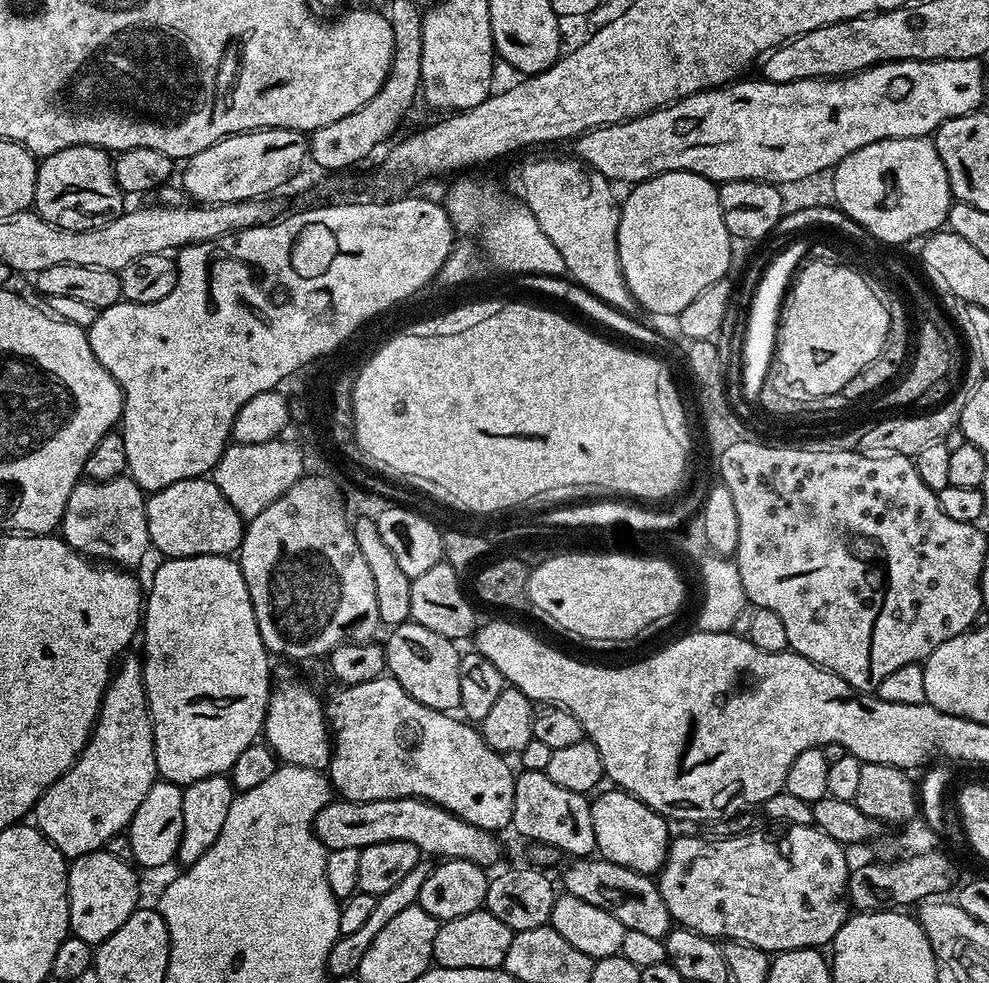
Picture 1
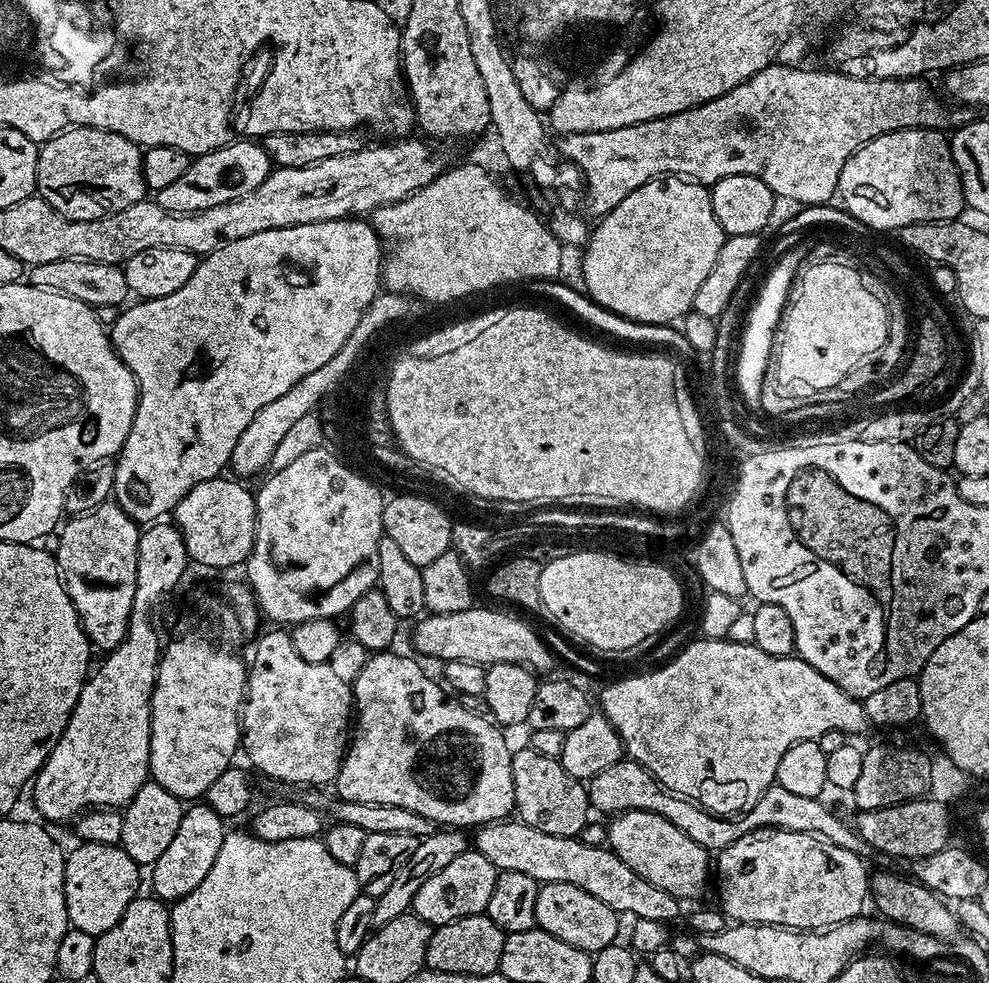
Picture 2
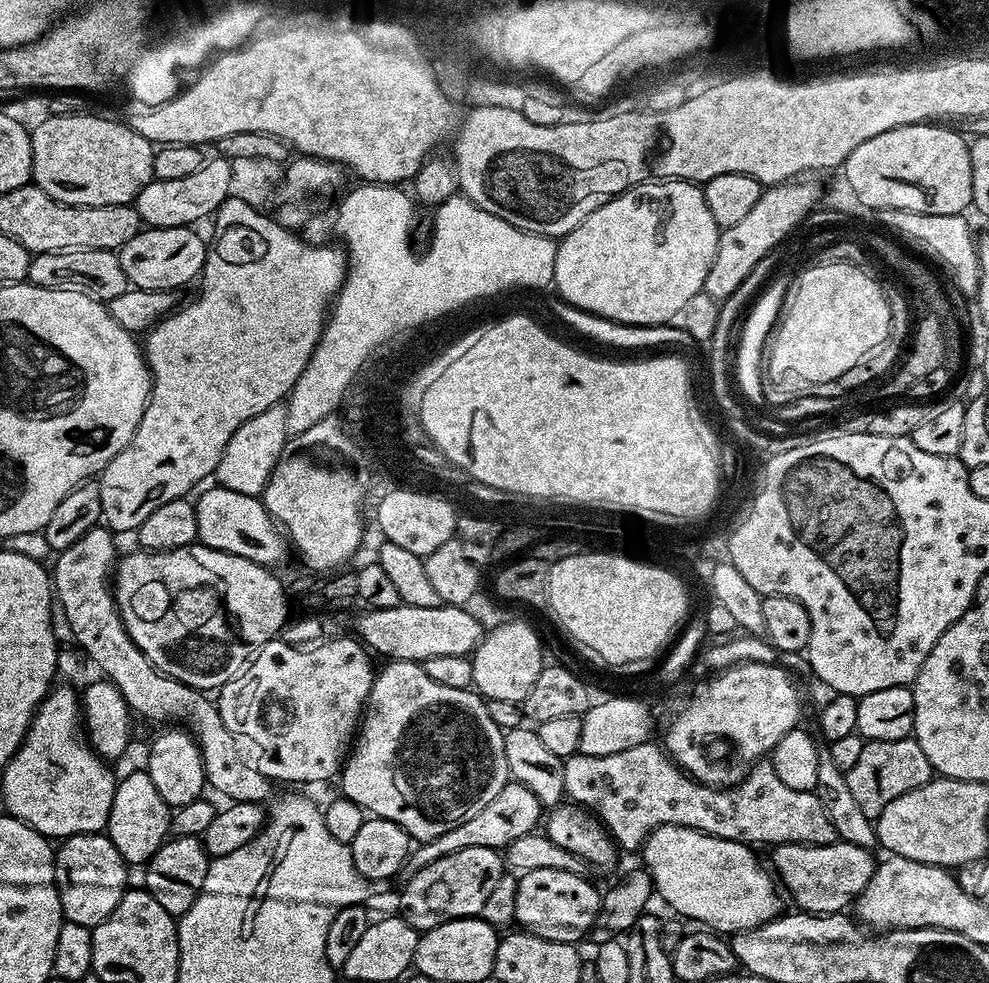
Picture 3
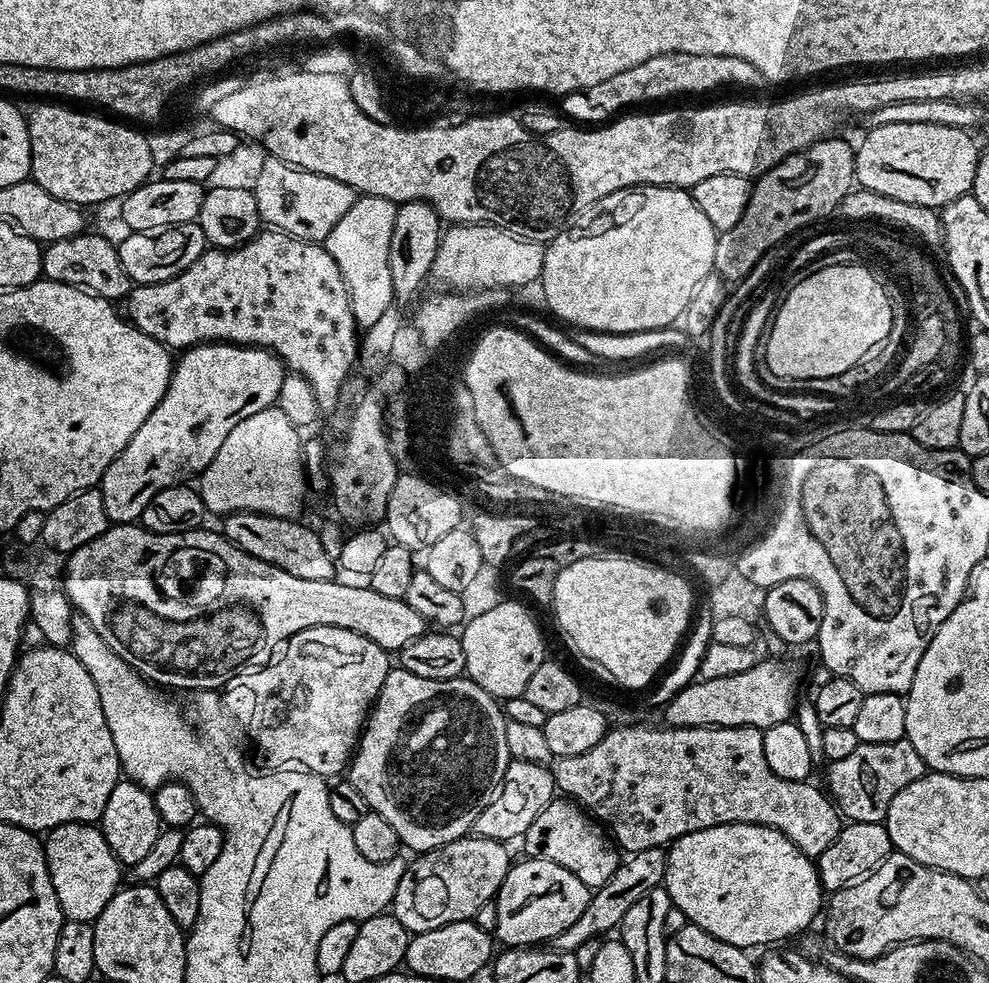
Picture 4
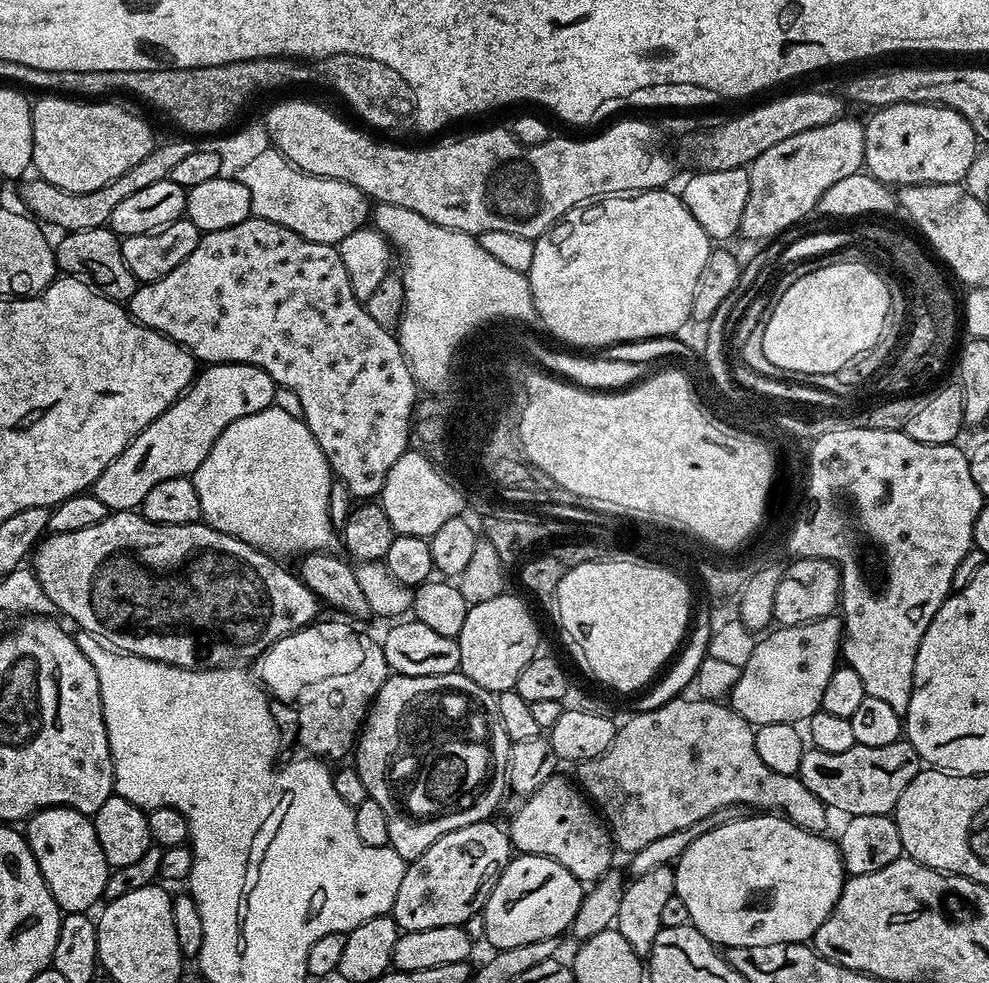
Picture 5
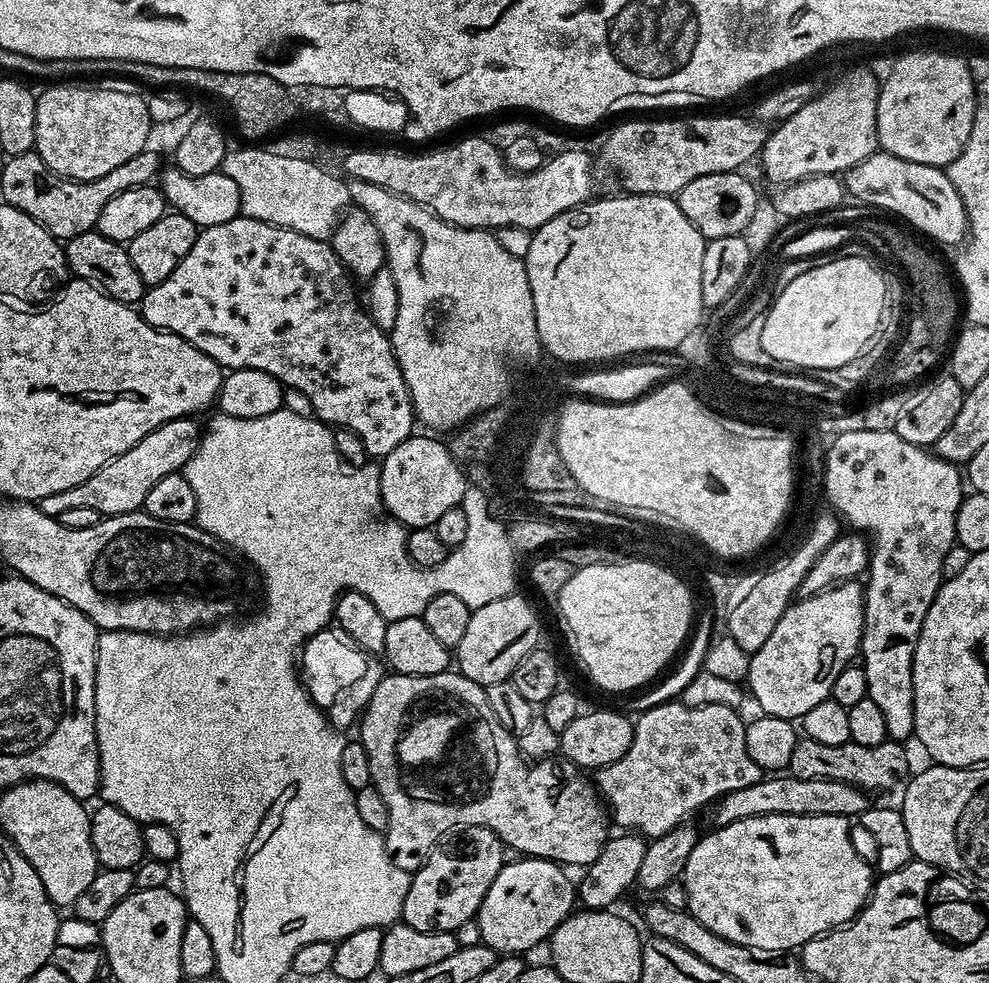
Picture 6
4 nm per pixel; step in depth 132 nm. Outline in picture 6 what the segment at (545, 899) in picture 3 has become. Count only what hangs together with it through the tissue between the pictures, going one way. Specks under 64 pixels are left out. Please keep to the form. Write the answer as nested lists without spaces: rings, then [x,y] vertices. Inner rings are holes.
[[[516,858],[516,861],[505,863],[504,869],[498,874],[498,878],[494,878],[494,882],[490,882],[490,890],[486,890],[486,898],[482,898],[480,903],[480,911],[476,913],[474,917],[474,925],[480,931],[479,939],[486,945],[490,946],[497,954],[528,954],[531,948],[536,948],[545,943],[551,937],[552,931],[555,930],[558,925],[567,916],[572,915],[574,909],[578,904],[578,892],[574,887],[574,880],[571,880],[567,876],[565,869],[561,865],[557,864],[555,860],[541,860],[539,858]]]

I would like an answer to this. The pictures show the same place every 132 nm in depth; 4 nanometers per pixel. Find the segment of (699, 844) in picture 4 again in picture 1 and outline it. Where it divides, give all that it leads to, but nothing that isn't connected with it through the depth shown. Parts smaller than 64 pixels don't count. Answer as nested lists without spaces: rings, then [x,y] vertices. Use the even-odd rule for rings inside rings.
[[[623,790],[611,791],[601,791],[599,793],[601,796],[591,801],[596,852],[603,859],[614,862],[618,866],[626,866],[635,872],[659,873],[668,856],[669,821],[655,812],[650,805],[643,804],[637,796],[631,796]]]

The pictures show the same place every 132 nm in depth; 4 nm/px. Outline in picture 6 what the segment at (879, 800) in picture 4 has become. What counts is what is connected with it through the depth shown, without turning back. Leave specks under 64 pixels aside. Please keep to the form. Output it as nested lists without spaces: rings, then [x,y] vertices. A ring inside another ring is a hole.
[[[800,738],[794,746],[794,754],[790,754],[787,771],[794,778],[834,779],[874,794],[883,788],[892,788],[896,783],[899,785],[909,775],[908,752],[904,748],[907,747],[903,743],[889,739],[878,746],[858,746],[851,742],[842,746],[825,746],[822,742]]]

